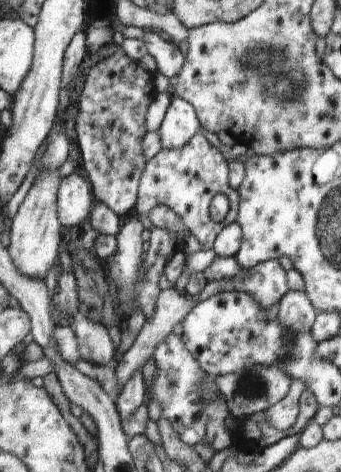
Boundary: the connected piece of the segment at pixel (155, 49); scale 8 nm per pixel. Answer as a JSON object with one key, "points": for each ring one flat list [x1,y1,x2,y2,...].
{"points":[[144,29,144,36,141,38,148,48,148,54,154,56,157,64,156,73,162,74,164,78,178,76,182,70,186,57,178,49,178,45,160,37,160,32,151,29]]}

